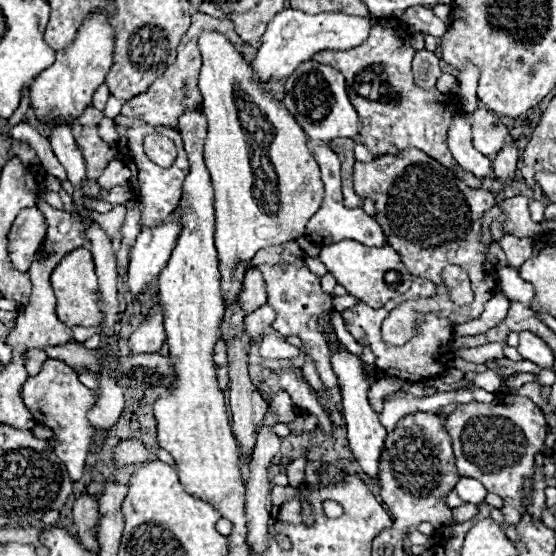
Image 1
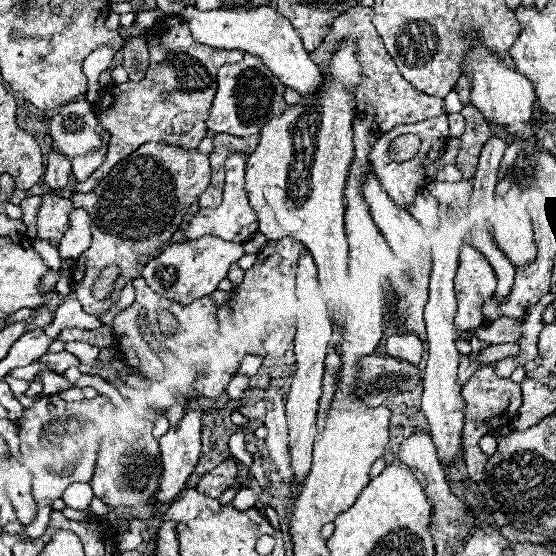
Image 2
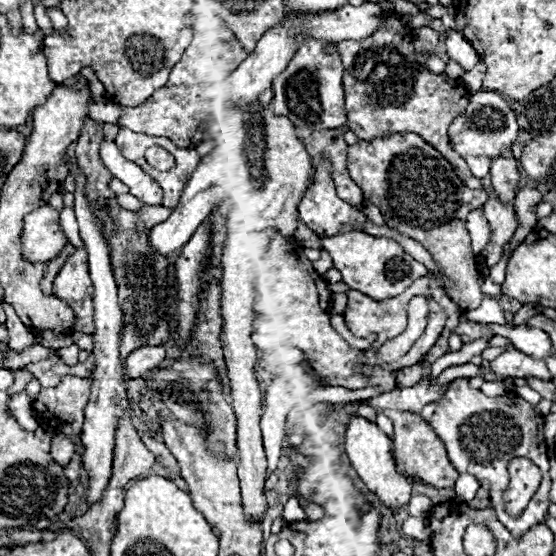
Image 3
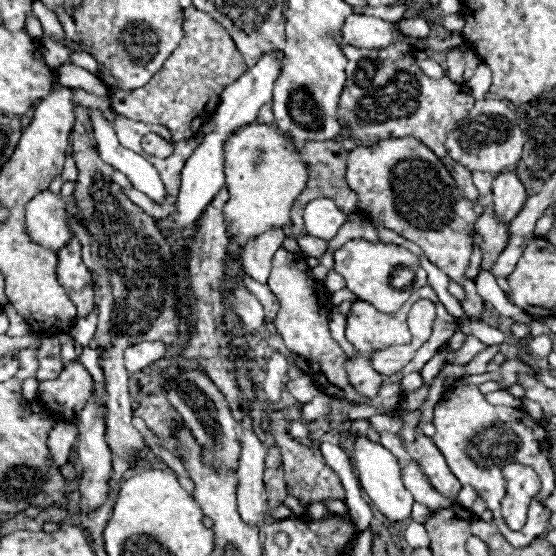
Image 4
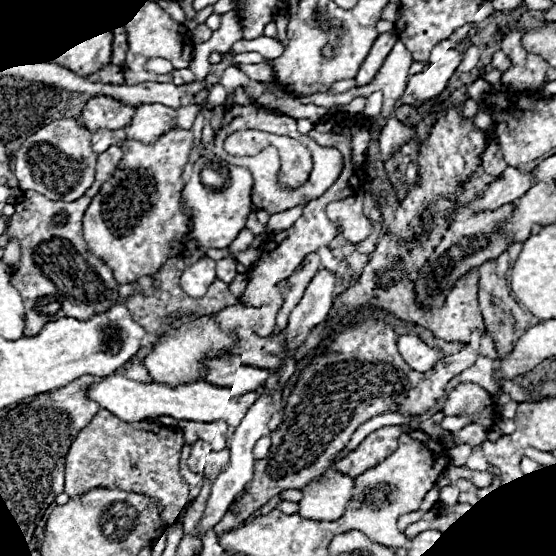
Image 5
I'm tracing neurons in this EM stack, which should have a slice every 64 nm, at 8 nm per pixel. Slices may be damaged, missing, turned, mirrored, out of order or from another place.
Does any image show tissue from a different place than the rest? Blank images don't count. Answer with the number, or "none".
none

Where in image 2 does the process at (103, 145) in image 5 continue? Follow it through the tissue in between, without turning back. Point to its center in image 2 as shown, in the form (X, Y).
(82, 167)

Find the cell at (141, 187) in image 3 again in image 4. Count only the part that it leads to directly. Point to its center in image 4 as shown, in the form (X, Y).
(144, 176)

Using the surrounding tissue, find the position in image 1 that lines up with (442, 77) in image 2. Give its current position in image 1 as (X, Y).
(120, 80)

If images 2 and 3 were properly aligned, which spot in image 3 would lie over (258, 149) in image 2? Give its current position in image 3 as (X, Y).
(302, 143)

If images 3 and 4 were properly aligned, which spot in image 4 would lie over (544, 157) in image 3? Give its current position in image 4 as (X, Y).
(546, 166)

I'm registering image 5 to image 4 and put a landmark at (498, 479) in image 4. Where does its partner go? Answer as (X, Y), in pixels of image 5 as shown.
(356, 4)

